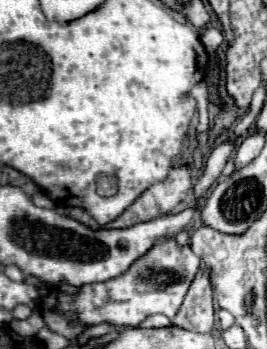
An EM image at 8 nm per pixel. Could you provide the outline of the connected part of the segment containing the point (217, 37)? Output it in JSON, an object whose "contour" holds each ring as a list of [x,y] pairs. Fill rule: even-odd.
{"contour":[[[208,28],[202,36],[202,44],[204,44],[204,48],[208,48],[208,52],[212,52],[212,50],[216,50],[222,42],[224,42],[224,36],[222,36],[222,32],[220,30],[216,30],[216,28]]]}

